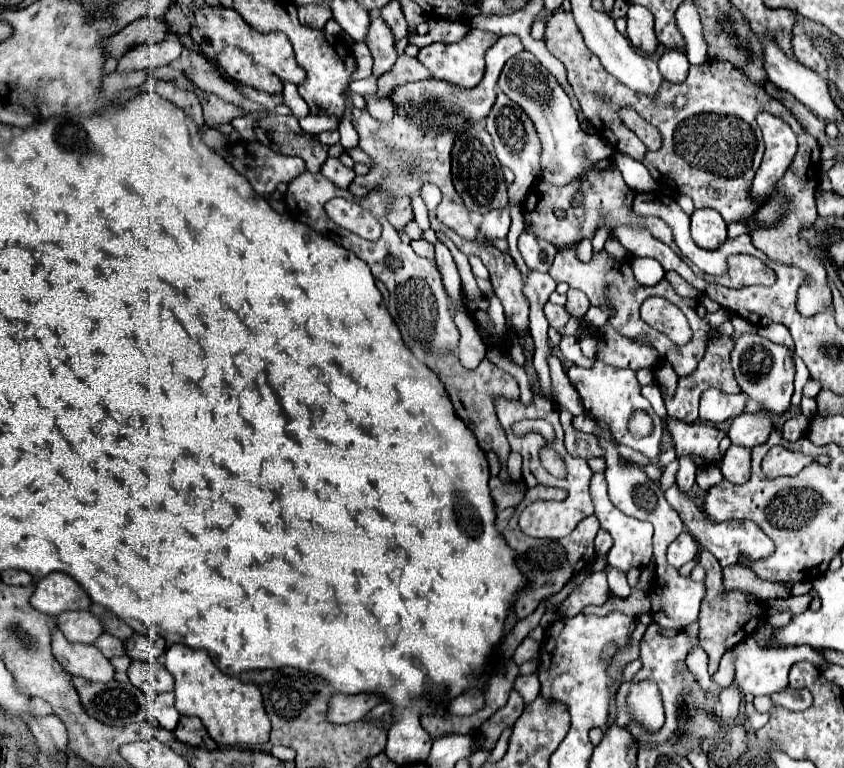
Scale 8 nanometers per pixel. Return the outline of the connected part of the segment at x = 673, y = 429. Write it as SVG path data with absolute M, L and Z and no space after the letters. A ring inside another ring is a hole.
M666 419L668 431L676 443L676 455L696 457L696 465L712 465L720 461L718 443L726 437L724 431L708 425L708 423L684 423L676 419Z

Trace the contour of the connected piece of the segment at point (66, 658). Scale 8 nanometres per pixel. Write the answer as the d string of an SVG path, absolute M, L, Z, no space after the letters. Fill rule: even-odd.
M58 629L52 637L52 653L70 675L80 675L100 683L108 683L114 677L112 663L94 645L70 643Z

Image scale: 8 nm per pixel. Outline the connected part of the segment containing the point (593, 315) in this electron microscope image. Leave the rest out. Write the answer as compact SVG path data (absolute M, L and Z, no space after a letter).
M590 307L588 311L588 325L591 329L596 329L605 325L613 315L610 307Z

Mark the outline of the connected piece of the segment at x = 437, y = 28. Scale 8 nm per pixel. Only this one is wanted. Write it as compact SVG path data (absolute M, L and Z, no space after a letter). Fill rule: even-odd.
M436 19L432 21L432 29L426 35L414 35L414 39L410 39L412 45L418 47L426 47L432 43L456 43L466 35L468 27L462 25L460 21L448 21L448 19Z

